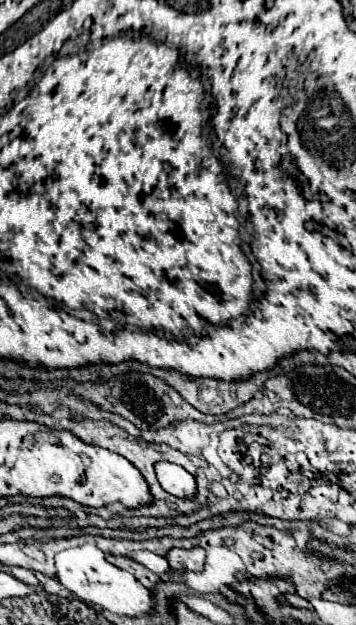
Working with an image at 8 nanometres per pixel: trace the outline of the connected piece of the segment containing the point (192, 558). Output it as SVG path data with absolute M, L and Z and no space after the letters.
M201 547L197 549L171 549L167 553L167 561L173 571L183 573L183 571L193 571L193 573L203 573L205 565L205 551Z

